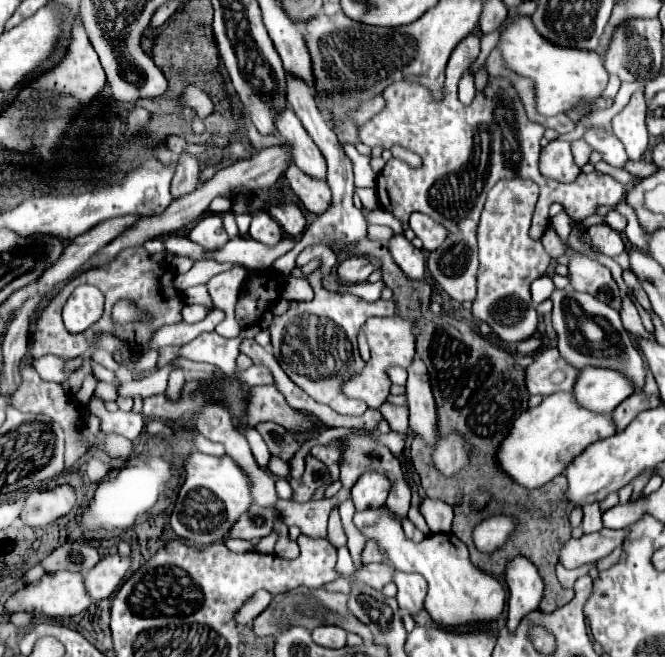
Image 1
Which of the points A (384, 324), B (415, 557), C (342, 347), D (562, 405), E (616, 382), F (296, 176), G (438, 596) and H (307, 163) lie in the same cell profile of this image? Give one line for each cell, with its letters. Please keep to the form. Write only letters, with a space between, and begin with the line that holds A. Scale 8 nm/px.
A
B G
C
D
E
F
H

